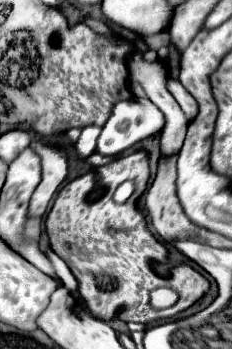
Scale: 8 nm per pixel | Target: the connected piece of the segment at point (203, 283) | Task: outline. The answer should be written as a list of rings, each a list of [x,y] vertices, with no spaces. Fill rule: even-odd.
[[[134,151],[68,181],[60,189],[46,217],[50,247],[68,263],[74,277],[78,279],[78,295],[82,297],[88,311],[102,321],[110,321],[118,311],[120,319],[126,323],[134,321],[148,325],[158,319],[170,319],[194,305],[210,289],[208,279],[194,267],[186,263],[178,263],[174,267],[168,265],[168,249],[150,233],[144,215],[136,207],[136,201],[146,191],[146,187],[146,151]],[[128,179],[134,181],[136,189],[126,203],[116,205],[112,201],[112,193],[122,181]],[[156,287],[174,289],[180,293],[180,301],[170,309],[152,309],[148,293]]]

